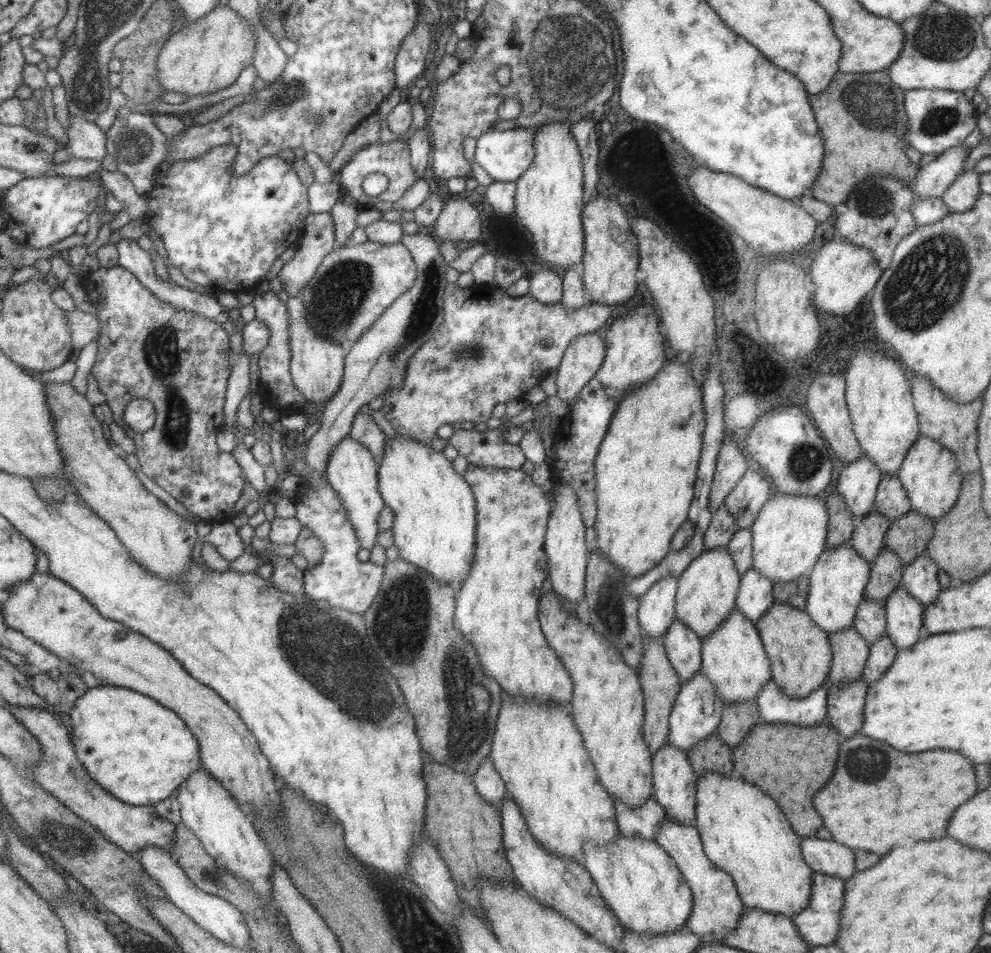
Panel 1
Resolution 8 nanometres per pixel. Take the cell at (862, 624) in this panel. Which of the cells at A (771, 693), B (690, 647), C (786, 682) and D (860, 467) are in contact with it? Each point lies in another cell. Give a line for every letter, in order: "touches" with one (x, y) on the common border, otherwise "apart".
A: apart
B: apart
C: apart
D: apart

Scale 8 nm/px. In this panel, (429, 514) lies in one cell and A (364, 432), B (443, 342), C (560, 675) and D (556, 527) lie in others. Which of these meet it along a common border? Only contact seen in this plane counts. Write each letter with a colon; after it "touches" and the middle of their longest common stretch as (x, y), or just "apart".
A: touches (382, 450)
B: touches (418, 441)
C: touches (473, 532)
D: apart

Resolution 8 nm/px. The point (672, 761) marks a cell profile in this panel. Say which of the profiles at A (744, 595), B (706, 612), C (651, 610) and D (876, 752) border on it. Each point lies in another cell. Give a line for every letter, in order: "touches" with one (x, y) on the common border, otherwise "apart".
A: apart
B: apart
C: apart
D: apart

